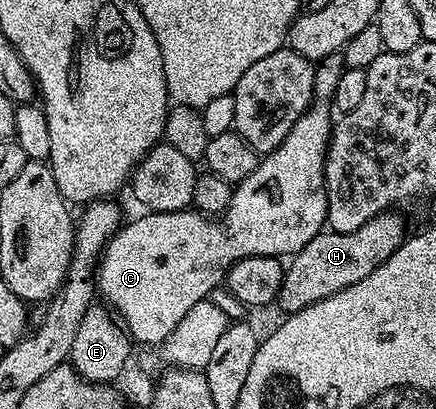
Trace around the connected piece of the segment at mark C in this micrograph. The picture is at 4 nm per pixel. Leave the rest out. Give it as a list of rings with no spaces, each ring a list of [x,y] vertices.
[[[341,55],[325,56],[314,64],[314,98],[305,114],[298,119],[296,126],[288,130],[288,138],[276,146],[276,150],[265,153],[259,159],[256,170],[248,174],[234,188],[230,205],[217,218],[211,218],[197,210],[185,212],[151,212],[139,220],[123,223],[115,236],[111,236],[102,251],[102,259],[96,269],[96,292],[103,296],[117,319],[124,325],[131,341],[157,346],[176,328],[176,322],[196,306],[196,302],[207,299],[214,287],[221,285],[226,272],[238,260],[249,256],[293,257],[312,238],[327,227],[326,183],[324,166],[326,151],[330,145],[330,133],[335,121],[332,119],[332,104],[336,94],[336,82],[344,74],[346,63]]]

